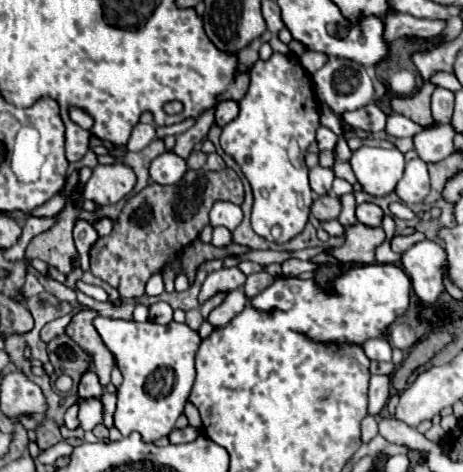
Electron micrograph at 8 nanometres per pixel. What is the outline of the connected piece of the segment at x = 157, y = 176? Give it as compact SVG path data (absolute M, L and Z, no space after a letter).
M166 151L160 157L156 157L150 165L150 177L160 183L160 185L168 185L168 183L176 183L182 175L186 173L186 161L180 159L176 153Z

